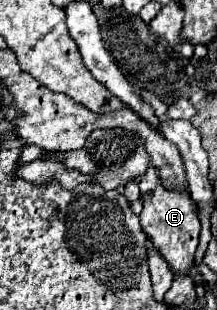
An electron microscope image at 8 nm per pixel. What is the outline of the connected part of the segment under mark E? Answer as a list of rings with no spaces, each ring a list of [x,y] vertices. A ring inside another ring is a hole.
[[[149,167],[145,175],[137,179],[137,185],[141,189],[141,201],[143,201],[143,213],[139,215],[141,227],[147,233],[147,237],[153,239],[155,247],[161,251],[165,261],[171,265],[175,273],[187,273],[193,265],[193,255],[199,243],[199,231],[201,223],[197,217],[197,205],[193,203],[191,195],[181,191],[171,191],[163,185],[159,171],[155,167]]]

